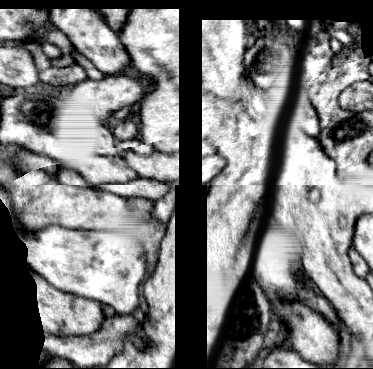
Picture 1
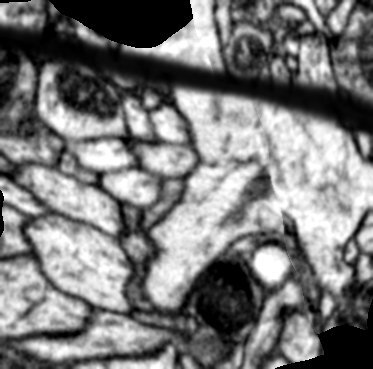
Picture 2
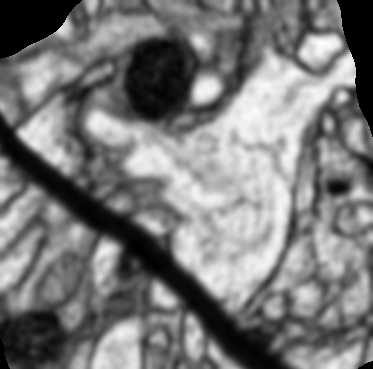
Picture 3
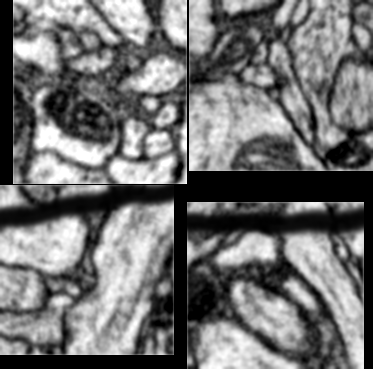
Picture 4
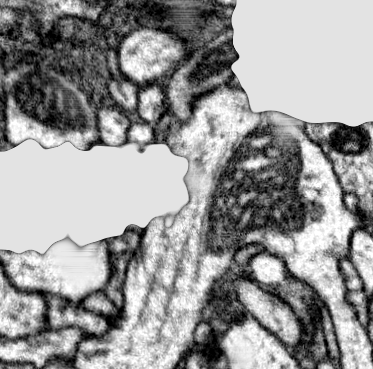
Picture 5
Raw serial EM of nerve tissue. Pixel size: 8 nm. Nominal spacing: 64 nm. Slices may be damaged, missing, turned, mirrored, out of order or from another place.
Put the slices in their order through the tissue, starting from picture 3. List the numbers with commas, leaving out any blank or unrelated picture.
3, 2, 1, 4, 5

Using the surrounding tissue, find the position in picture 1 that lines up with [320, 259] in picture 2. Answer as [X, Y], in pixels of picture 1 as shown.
[329, 275]

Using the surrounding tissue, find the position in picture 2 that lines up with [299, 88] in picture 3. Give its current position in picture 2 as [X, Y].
[350, 204]

